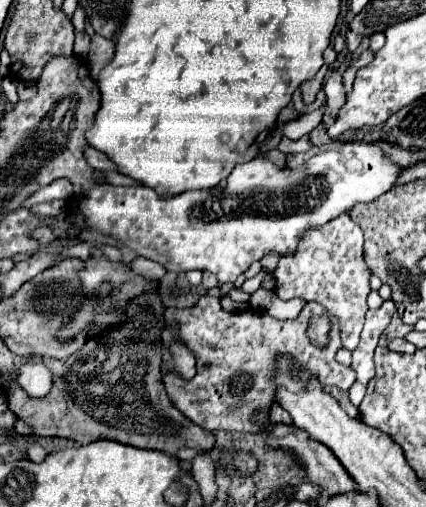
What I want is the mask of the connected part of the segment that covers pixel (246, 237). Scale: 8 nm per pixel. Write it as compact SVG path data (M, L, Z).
M363 141L343 143L331 151L321 151L299 169L277 169L269 159L259 155L253 161L237 165L223 187L213 187L207 191L185 191L171 199L161 199L153 189L139 185L99 187L91 197L91 215L81 215L79 225L89 231L111 235L113 239L133 249L137 255L161 263L167 271L211 271L217 275L219 283L233 283L249 269L253 261L261 261L261 257L265 257L269 251L279 255L295 253L305 231L329 223L331 219L353 209L357 203L369 203L385 195L393 189L401 171L403 167L387 159L377 145Z

